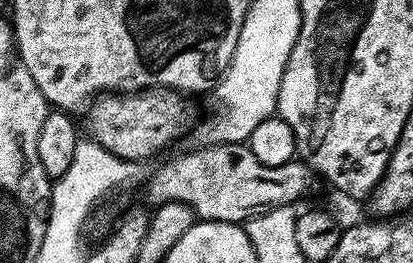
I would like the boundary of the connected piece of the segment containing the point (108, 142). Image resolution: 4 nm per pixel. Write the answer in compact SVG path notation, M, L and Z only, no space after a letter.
M151 89L137 93L103 93L89 104L85 134L108 153L121 159L143 161L162 151L191 126L190 111L181 94L169 89Z

